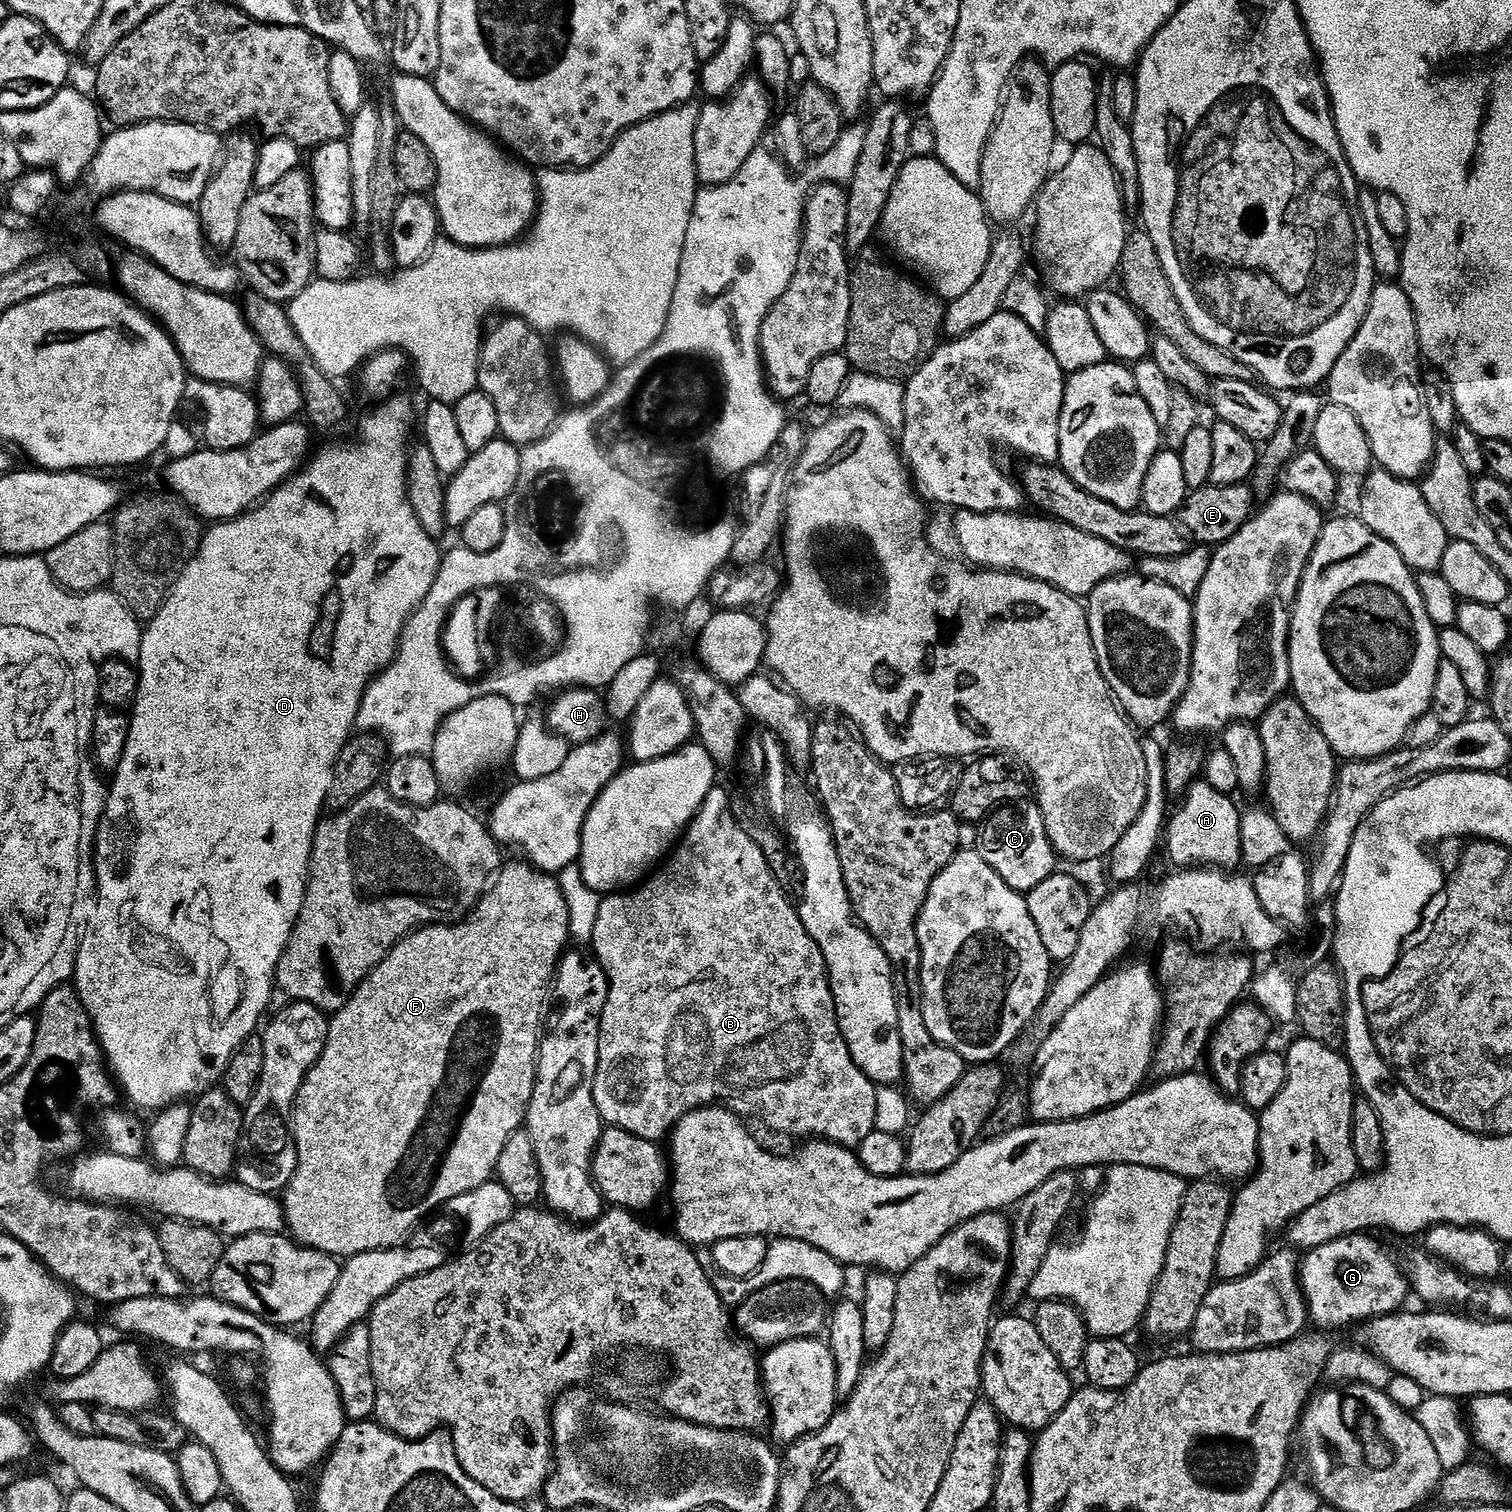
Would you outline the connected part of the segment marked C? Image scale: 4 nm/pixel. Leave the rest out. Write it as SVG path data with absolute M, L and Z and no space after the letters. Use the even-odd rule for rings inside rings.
M1001 806L989 814L979 825L980 845L978 851L986 862L1015 892L1027 894L1034 890L1046 878L1050 878L1056 871L1058 853L1048 840L1044 829L1044 816L1039 810L1019 812L1016 806Z

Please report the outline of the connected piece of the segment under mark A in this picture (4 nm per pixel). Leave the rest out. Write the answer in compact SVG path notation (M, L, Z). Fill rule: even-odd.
M1207 782L1193 783L1183 793L1180 809L1171 813L1166 824L1166 848L1168 856L1184 870L1197 866L1211 866L1216 870L1232 870L1241 863L1240 818L1241 809L1236 809L1233 797L1227 792L1214 790Z

